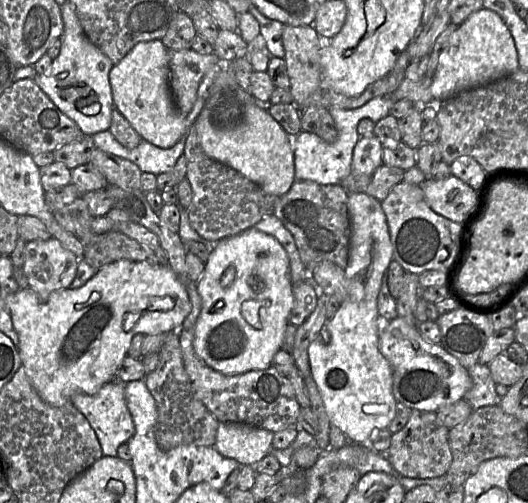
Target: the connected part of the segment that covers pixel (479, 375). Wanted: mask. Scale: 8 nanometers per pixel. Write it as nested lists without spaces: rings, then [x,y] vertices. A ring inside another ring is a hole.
[[[477,363],[467,368],[467,371],[471,377],[472,385],[463,399],[472,409],[500,405],[502,398],[496,392],[496,383],[490,374],[488,365]]]

